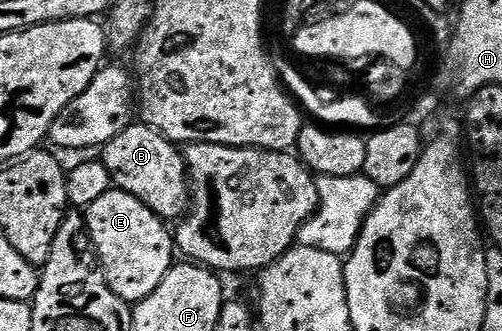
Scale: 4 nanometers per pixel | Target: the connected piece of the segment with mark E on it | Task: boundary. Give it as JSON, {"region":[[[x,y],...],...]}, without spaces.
{"region":[[[111,188],[100,196],[91,206],[85,208],[84,213],[86,231],[90,233],[94,251],[98,253],[98,261],[102,271],[106,273],[106,285],[112,293],[131,304],[143,302],[148,296],[152,296],[152,292],[160,288],[164,276],[176,262],[176,243],[172,237],[171,227],[166,227],[169,225],[156,212],[152,212],[148,204],[117,188]]]}

